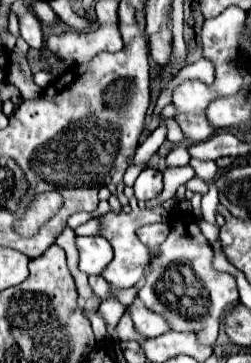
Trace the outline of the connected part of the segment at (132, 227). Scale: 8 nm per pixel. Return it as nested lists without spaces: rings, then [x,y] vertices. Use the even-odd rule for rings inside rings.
[[[132,207],[130,213],[106,213],[100,221],[100,235],[104,239],[108,239],[108,243],[114,249],[114,259],[108,263],[108,267],[102,271],[102,277],[110,283],[110,287],[116,289],[128,289],[134,287],[142,277],[144,277],[144,269],[150,263],[150,251],[138,241],[136,237],[136,229],[140,225],[146,223],[157,223],[168,221],[169,213],[162,207],[155,209],[138,209]]]

